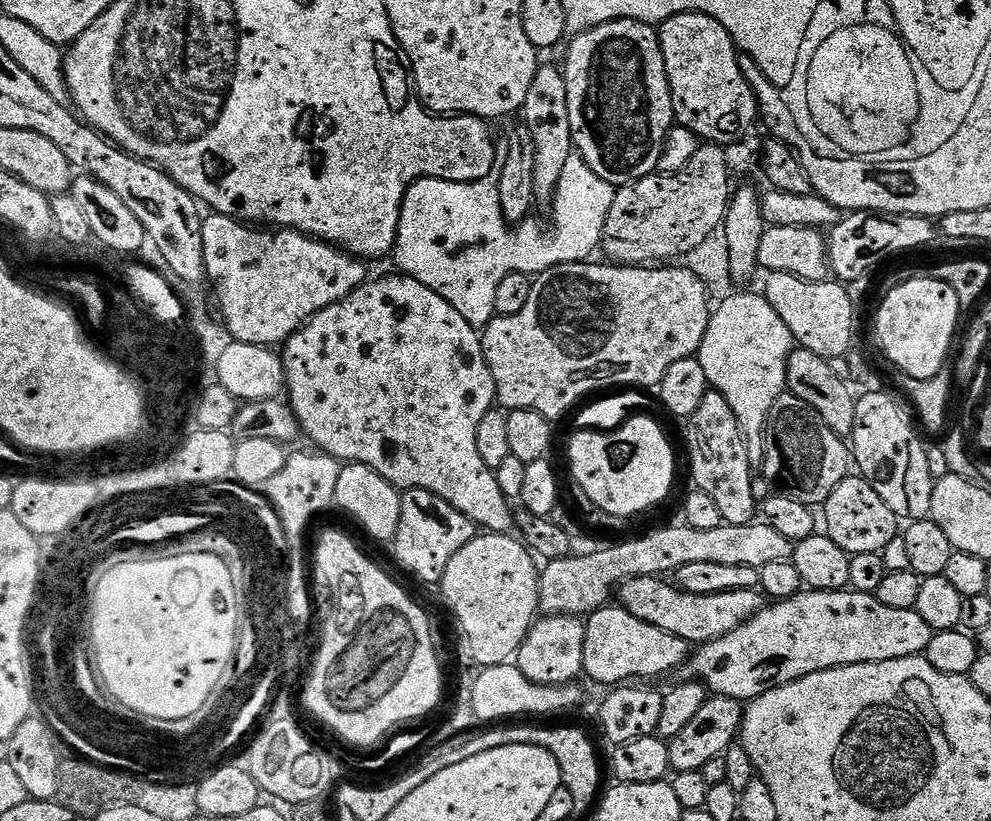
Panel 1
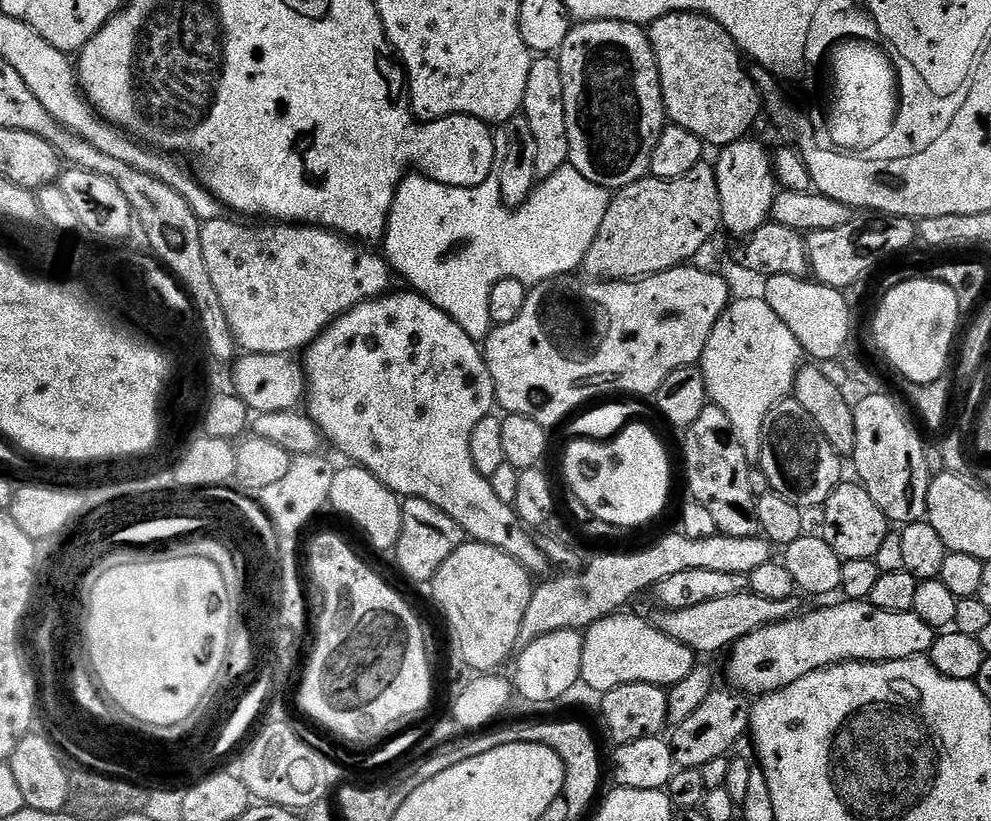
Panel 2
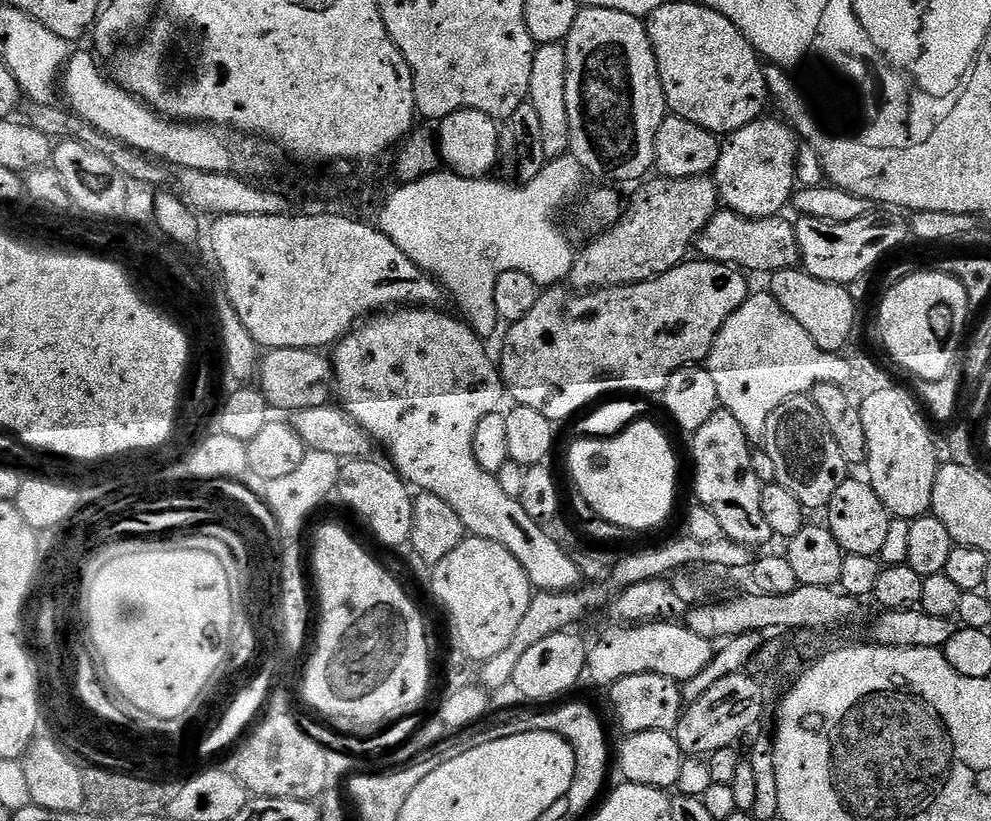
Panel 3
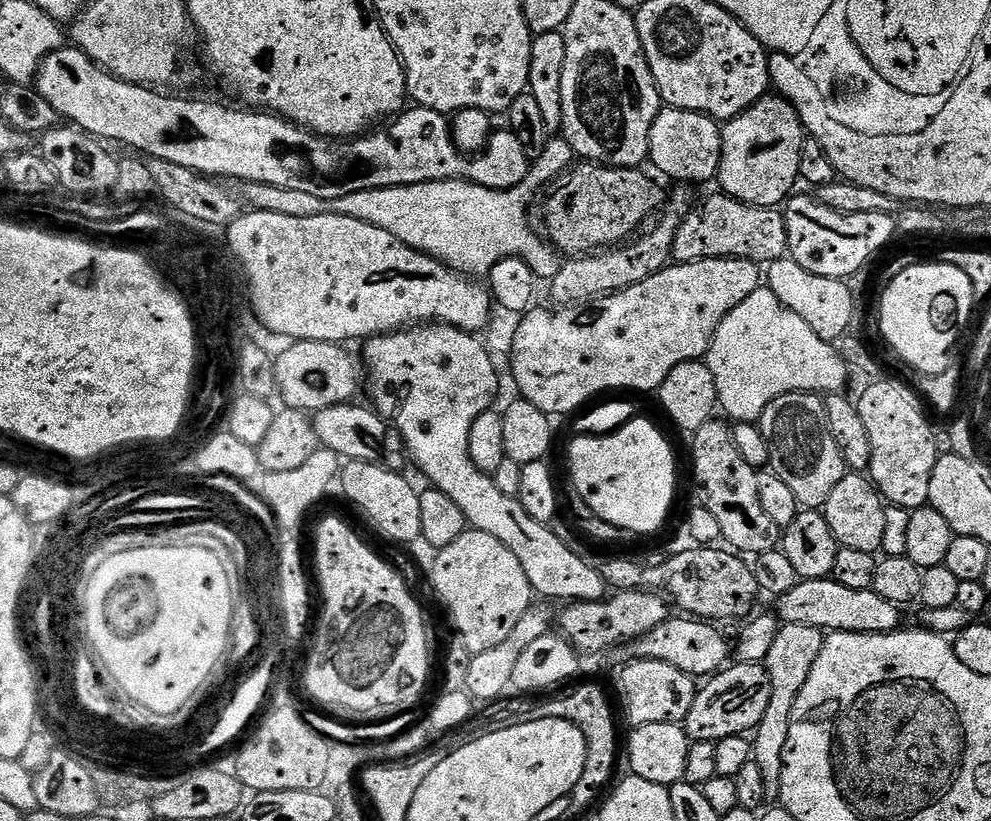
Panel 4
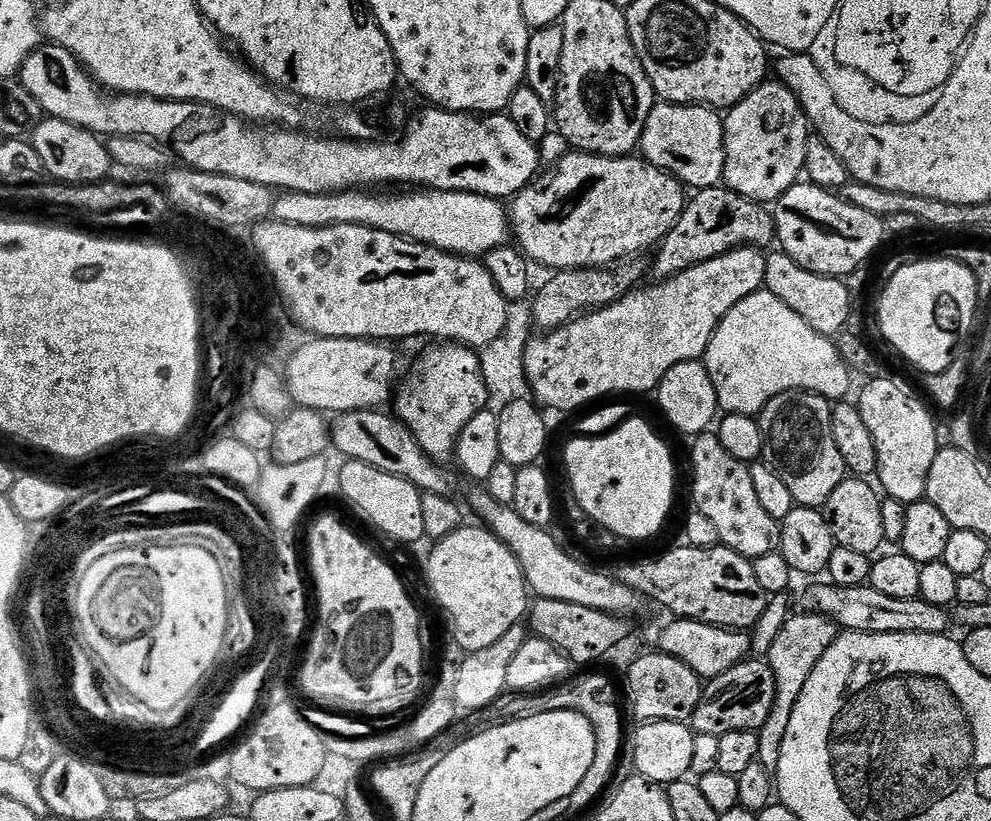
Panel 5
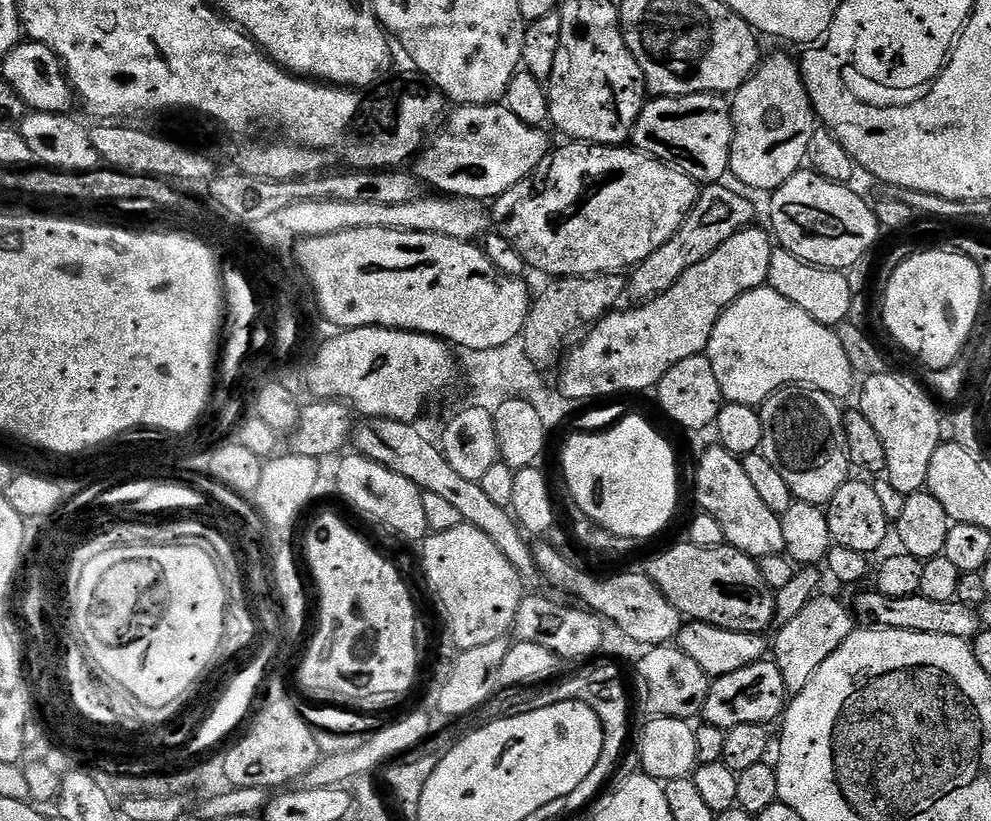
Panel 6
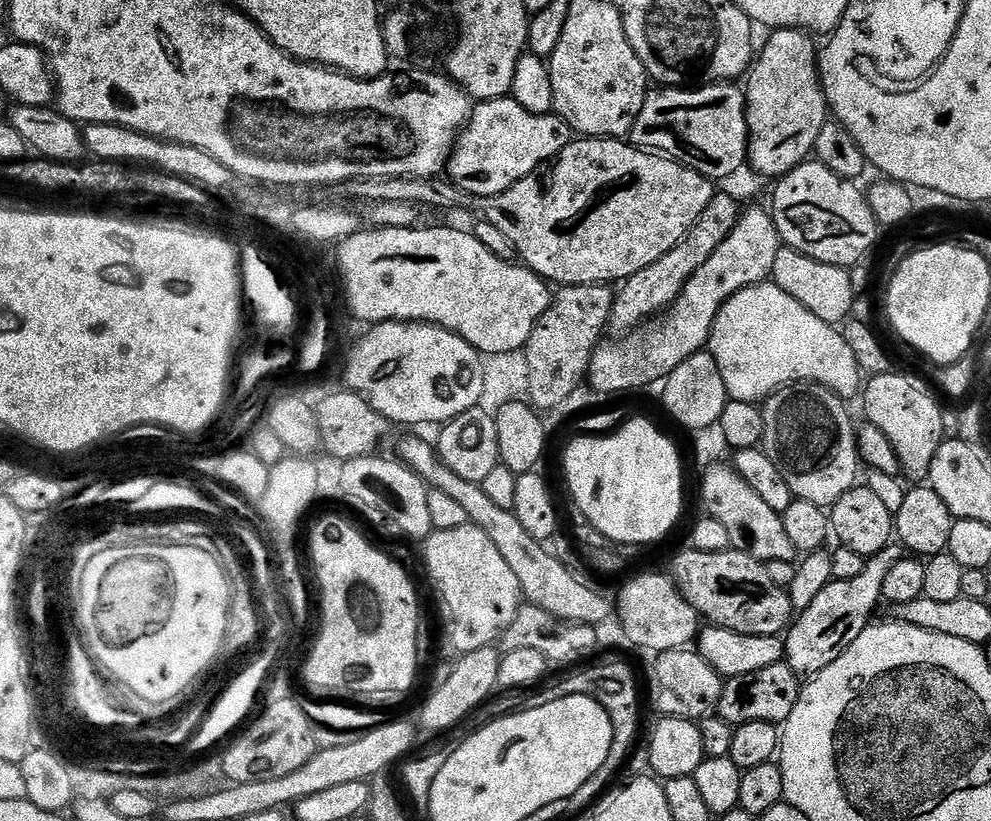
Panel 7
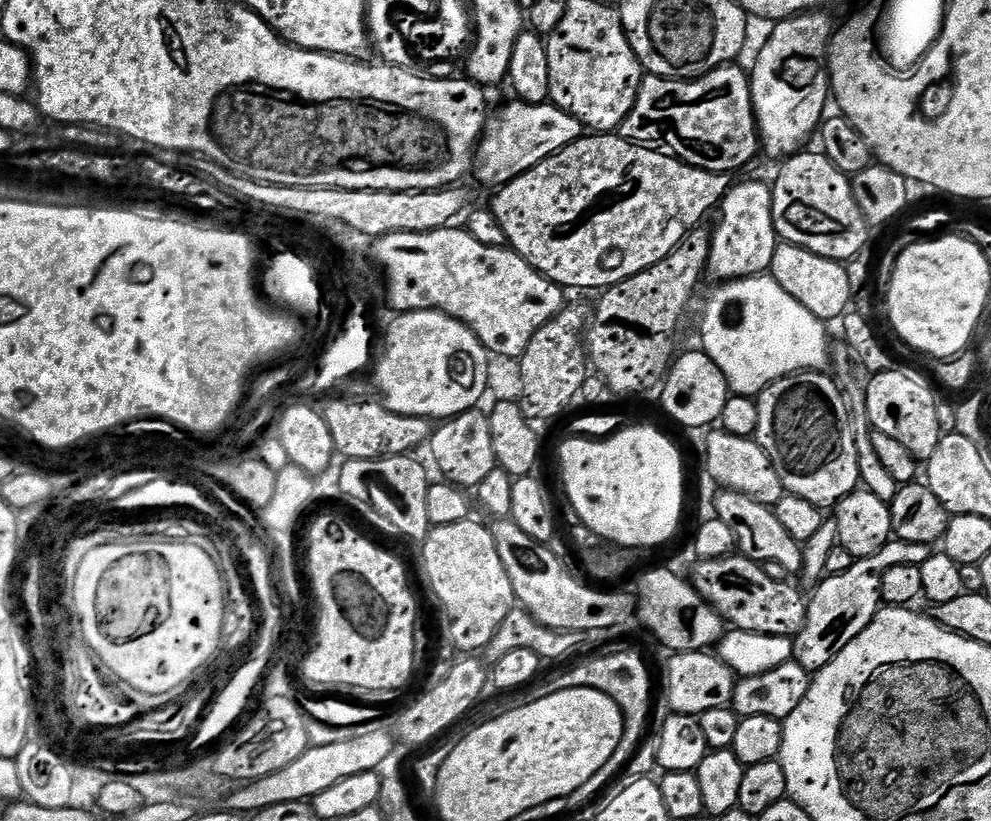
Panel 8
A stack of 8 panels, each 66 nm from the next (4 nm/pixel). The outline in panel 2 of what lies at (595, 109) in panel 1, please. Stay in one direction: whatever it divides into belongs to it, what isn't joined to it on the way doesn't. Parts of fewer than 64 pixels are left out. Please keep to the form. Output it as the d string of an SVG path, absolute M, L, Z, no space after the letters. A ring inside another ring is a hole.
M627 20L573 23L558 53L571 135L580 136L584 124L588 127L592 156L616 186L643 180L652 171L658 138L656 129L661 124L658 117L644 116L644 112L659 109L664 103L656 62L649 58L652 55L649 33L641 25ZM647 56L648 60L644 60ZM651 128L656 129L653 131Z

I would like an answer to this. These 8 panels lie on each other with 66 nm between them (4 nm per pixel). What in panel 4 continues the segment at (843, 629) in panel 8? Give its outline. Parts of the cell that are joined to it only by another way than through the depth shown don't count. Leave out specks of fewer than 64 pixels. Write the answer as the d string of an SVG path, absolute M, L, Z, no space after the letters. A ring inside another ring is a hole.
M781 623L774 643L770 646L770 654L766 654L763 666L770 678L770 703L762 713L762 722L754 732L754 763L762 770L762 782L766 782L769 794L775 793L780 787L782 778L782 754L786 746L786 734L790 728L790 718L794 702L806 686L806 678L810 678L810 670L814 662L818 662L818 654L824 649L825 633L814 626L798 626L797 624Z

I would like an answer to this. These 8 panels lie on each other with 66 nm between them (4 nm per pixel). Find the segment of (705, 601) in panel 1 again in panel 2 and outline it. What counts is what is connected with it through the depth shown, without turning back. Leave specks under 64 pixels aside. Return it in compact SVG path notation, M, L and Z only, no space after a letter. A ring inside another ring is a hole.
M737 590L722 598L698 602L689 608L681 608L675 613L676 628L681 640L693 648L704 652L720 652L731 649L733 644L749 636L754 630L767 624L777 624L779 620L790 620L801 611L799 599L775 600L764 598L751 590Z

